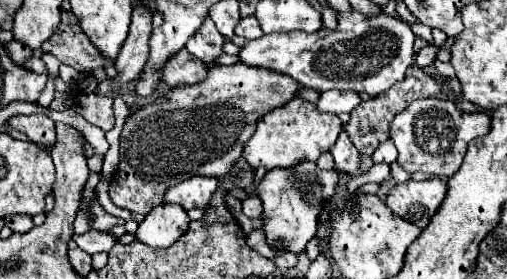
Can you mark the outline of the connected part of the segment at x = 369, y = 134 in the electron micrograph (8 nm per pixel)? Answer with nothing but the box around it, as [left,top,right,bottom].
[345,65,441,155]

